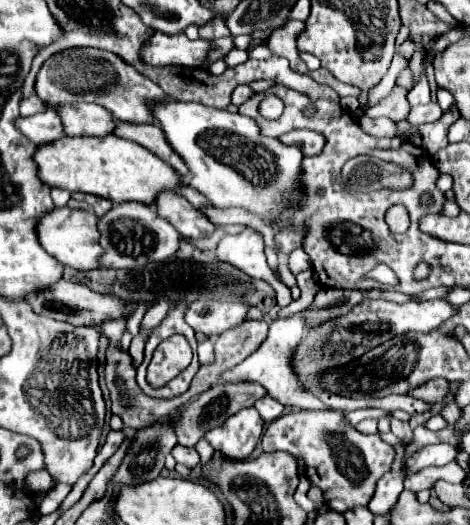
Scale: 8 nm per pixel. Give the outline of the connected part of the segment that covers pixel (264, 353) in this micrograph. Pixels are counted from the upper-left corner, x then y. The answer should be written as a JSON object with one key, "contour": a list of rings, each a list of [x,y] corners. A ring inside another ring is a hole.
{"contour":[[[300,313],[292,315],[290,319],[276,319],[270,323],[270,333],[268,339],[260,345],[256,353],[252,353],[248,359],[244,359],[236,369],[224,371],[222,381],[252,381],[260,383],[270,397],[278,399],[286,407],[296,407],[296,409],[324,409],[324,403],[316,397],[310,395],[300,379],[300,375],[294,369],[294,351],[304,335],[304,317]]]}

